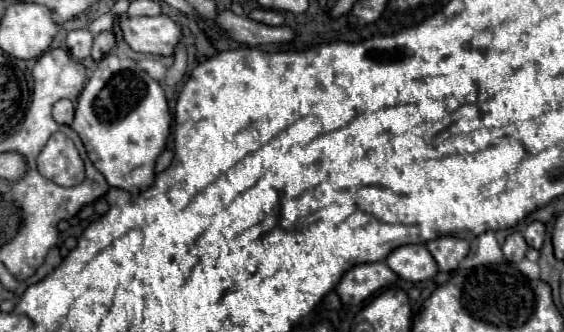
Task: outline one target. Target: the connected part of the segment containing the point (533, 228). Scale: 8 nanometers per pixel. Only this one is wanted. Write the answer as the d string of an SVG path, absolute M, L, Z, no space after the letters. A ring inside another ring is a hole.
M531 221L531 223L527 225L527 229L523 231L523 237L525 237L525 241L527 241L529 247L541 249L543 237L545 237L545 225L543 225L541 221Z

